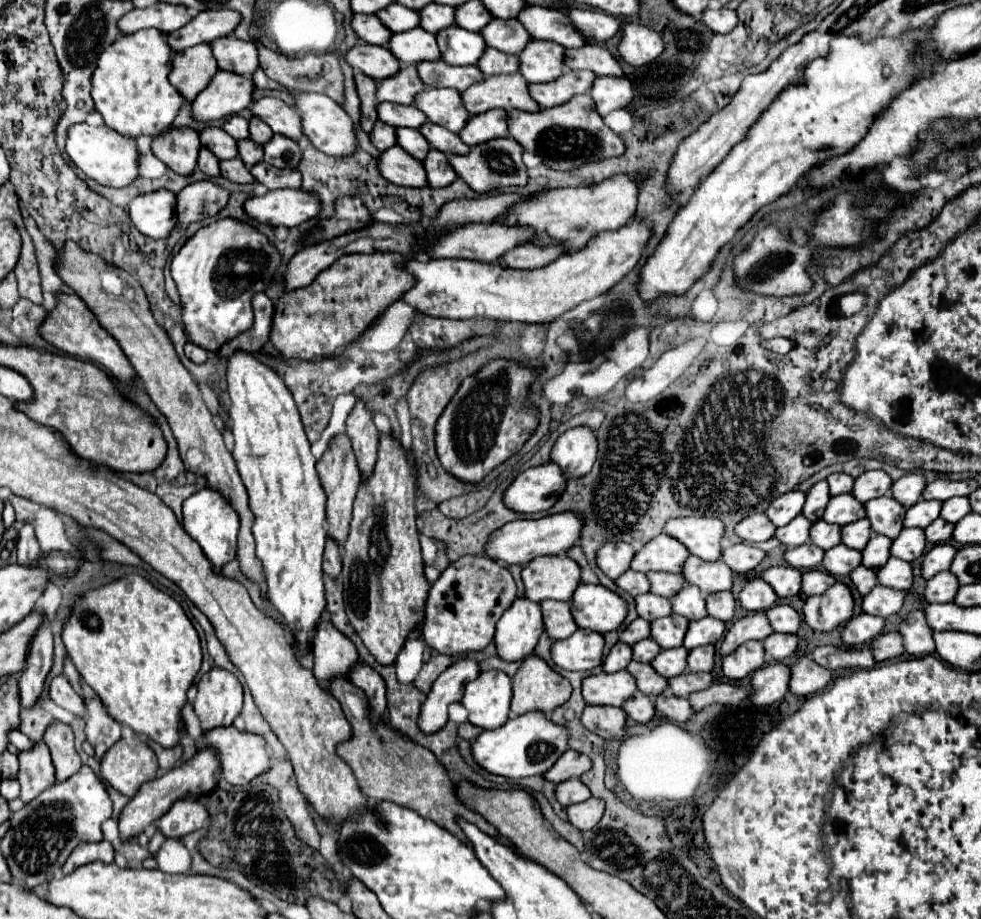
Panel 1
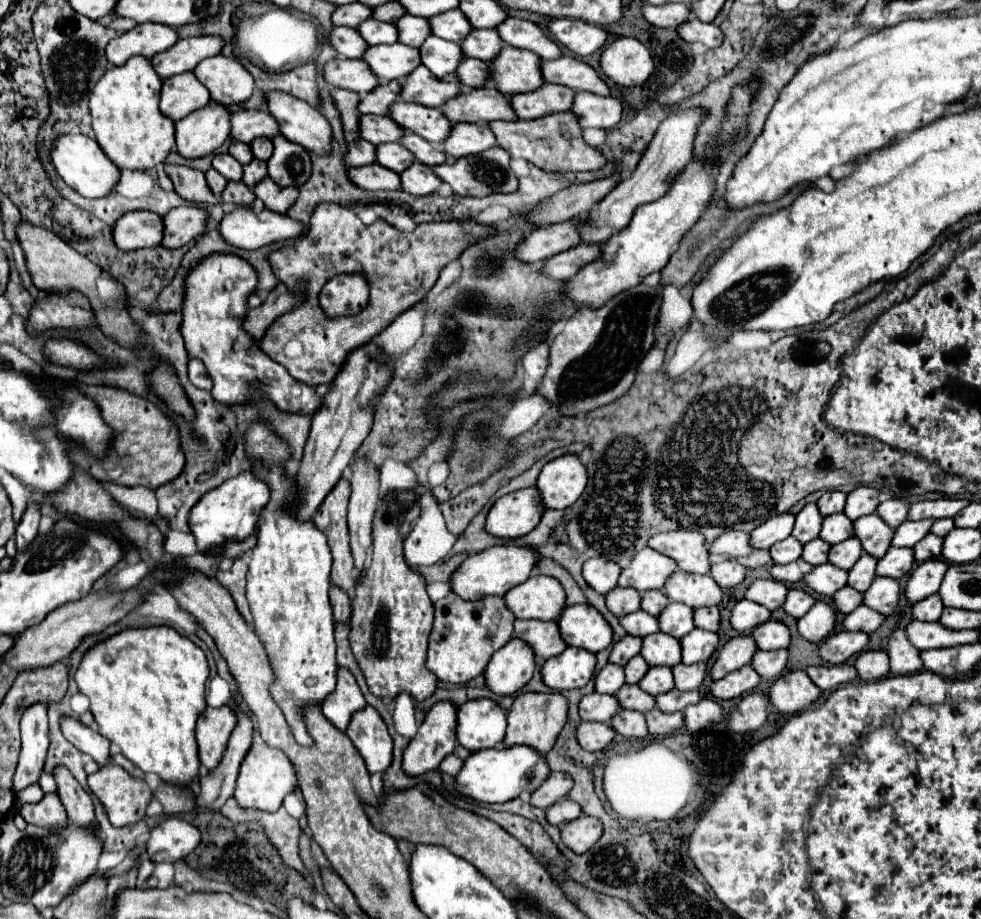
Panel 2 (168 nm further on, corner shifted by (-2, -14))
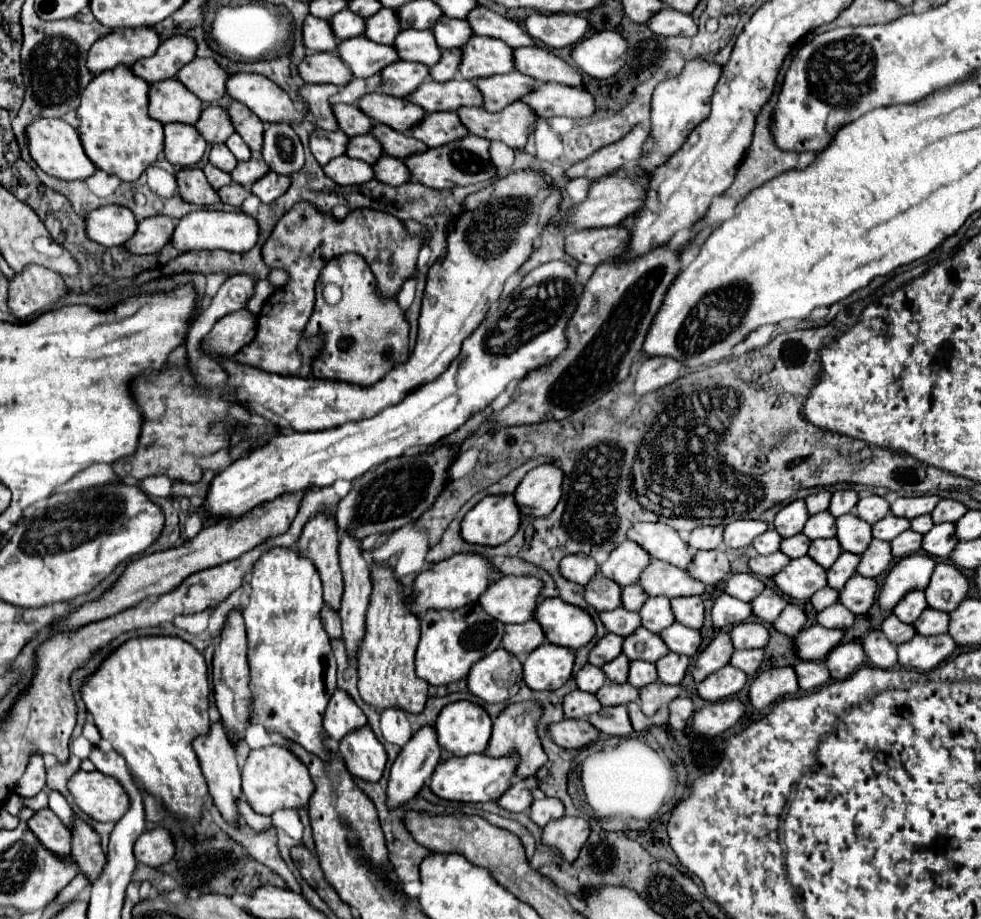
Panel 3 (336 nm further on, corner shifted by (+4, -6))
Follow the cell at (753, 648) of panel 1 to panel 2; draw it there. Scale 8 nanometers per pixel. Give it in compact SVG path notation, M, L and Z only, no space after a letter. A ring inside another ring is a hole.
M742 666L736 672L730 672L722 680L716 680L710 688L710 694L716 700L732 700L752 692L760 682L760 676L754 672L752 666Z

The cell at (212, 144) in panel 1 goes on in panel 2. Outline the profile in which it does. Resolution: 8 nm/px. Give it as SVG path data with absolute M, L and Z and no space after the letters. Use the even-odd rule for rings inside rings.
M216 154L212 160L212 166L214 170L218 170L224 178L232 182L242 180L242 164L236 158L232 158L230 154Z

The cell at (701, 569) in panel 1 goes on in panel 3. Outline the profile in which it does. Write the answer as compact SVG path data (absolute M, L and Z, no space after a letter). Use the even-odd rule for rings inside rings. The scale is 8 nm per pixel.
M652 560L652 564L640 576L640 584L648 596L700 596L706 584L694 580L690 572L666 564L662 560Z

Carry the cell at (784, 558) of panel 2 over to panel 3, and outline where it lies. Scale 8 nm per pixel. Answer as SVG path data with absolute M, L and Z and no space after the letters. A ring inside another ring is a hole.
M770 528L770 532L758 536L758 540L754 540L752 546L758 554L774 554L780 550L780 544L782 544L782 536L774 528Z

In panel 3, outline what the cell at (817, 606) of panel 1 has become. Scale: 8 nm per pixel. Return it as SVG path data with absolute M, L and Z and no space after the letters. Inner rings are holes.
M788 604L784 612L778 616L778 620L774 622L774 628L786 636L796 636L804 624L806 624L804 608L798 604Z

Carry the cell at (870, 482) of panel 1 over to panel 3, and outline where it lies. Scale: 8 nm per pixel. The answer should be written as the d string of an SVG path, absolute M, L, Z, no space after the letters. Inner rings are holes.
M838 490L832 494L832 502L830 502L830 514L832 516L842 516L854 510L854 506L858 504L858 492L856 490Z

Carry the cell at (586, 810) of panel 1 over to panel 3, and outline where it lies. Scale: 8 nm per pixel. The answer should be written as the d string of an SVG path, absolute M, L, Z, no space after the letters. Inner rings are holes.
M562 816L562 818L546 824L542 842L552 848L558 848L566 860L576 860L582 844L588 840L588 836L590 836L588 820Z

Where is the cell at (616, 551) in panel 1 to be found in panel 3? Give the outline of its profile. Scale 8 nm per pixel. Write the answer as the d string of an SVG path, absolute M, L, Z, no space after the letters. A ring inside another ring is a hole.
M566 556L560 564L560 572L576 584L588 584L598 572L598 562L592 556Z

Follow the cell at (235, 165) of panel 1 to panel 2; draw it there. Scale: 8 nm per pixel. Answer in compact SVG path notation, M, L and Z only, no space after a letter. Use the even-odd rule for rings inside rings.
M228 182L226 190L222 192L222 200L238 206L250 206L254 202L254 194L244 182Z

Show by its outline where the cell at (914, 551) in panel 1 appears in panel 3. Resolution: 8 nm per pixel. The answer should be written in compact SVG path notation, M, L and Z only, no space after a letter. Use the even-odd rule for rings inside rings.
M874 540L870 544L870 548L860 556L860 564L858 564L858 574L862 576L870 576L876 578L884 572L888 572L890 562L892 562L892 546L890 542L884 540Z

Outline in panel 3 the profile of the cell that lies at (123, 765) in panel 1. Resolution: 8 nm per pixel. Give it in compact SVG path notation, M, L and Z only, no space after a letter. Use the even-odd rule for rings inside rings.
M78 770L68 782L68 790L76 798L80 810L98 822L118 822L130 808L124 786L114 776L98 770Z

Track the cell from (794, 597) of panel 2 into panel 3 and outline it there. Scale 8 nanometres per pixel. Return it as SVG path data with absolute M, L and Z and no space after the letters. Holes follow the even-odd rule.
M766 588L758 598L752 600L752 608L754 608L754 614L762 620L762 622L774 622L780 612L788 606L788 600L774 592L772 588Z

